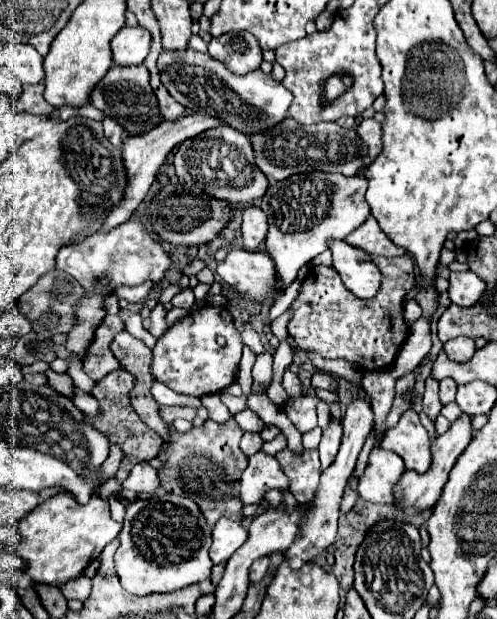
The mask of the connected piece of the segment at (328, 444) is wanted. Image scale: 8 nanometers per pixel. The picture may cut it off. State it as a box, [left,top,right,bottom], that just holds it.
[319,419,343,469]

